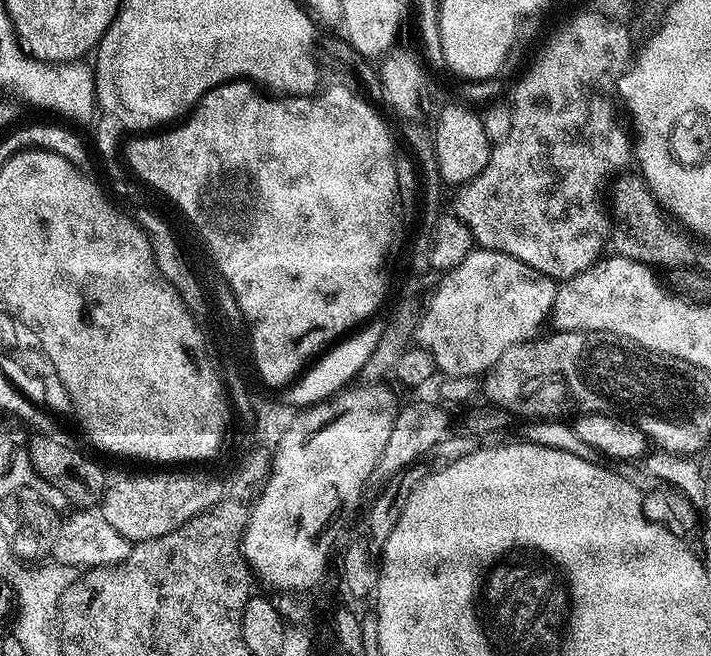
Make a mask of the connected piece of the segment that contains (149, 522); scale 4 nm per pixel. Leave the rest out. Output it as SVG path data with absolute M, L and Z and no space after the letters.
M160 470L157 476L128 476L117 484L109 483L98 505L100 515L122 534L122 538L139 542L157 540L170 530L178 530L190 518L212 508L220 500L222 488L212 480L187 476L184 470Z

